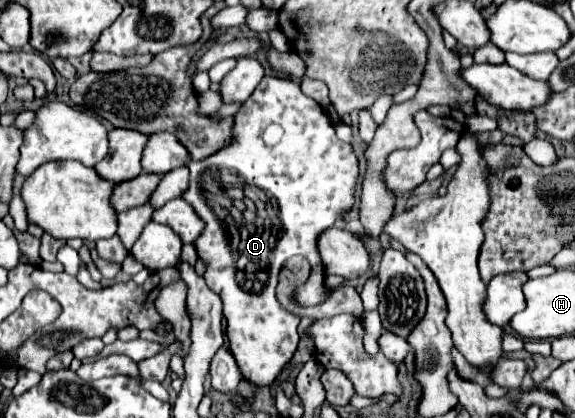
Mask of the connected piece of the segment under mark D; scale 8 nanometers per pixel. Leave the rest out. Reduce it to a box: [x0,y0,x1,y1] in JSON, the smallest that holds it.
[182,77,358,385]

